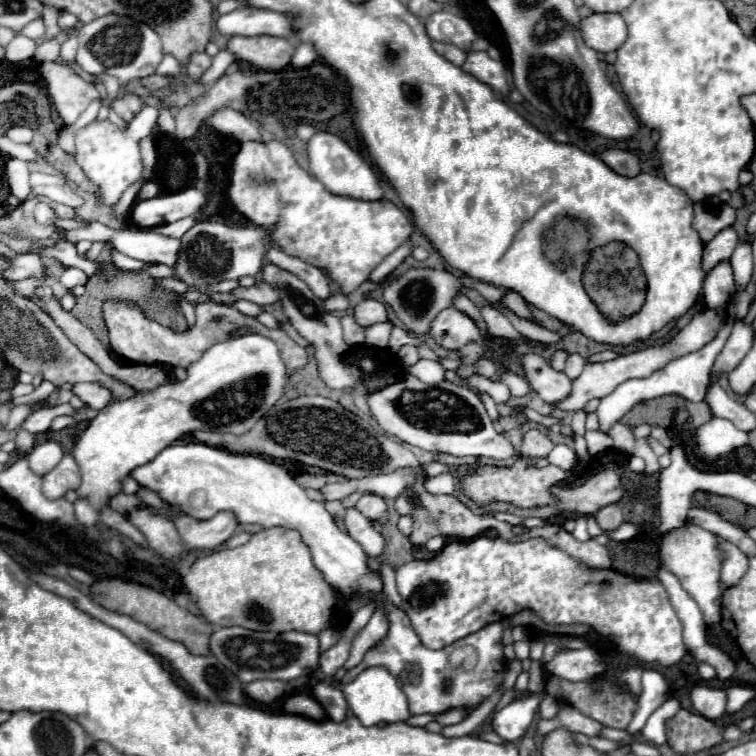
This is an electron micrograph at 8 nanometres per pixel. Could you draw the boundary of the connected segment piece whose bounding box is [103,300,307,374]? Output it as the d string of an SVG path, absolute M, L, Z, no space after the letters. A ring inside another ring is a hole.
M105 302L103 306L103 312L105 312L105 324L109 328L109 340L111 340L111 348L115 354L119 354L121 358L133 362L133 364L147 364L147 366L153 366L153 364L169 364L169 366L181 366L181 368L189 368L193 362L197 362L203 352L207 348L211 348L213 344L219 344L223 340L229 340L231 334L239 328L249 328L251 334L261 334L261 336L267 336L271 338L279 352L281 352L281 358L285 362L285 368L287 368L287 374L295 374L297 370L301 370L305 364L307 364L307 352L303 346L295 344L283 330L269 330L265 328L257 318L251 318L251 316L245 316L245 314L239 314L239 310L235 310L233 306L221 306L221 304L197 304L195 306L195 314L197 314L197 322L193 328L189 328L187 332L183 334L177 334L153 320L147 320L139 308L135 306L129 306L125 302ZM215 318L221 318L219 322L215 322Z

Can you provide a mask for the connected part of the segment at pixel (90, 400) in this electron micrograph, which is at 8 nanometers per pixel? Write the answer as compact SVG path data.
M81 382L81 384L75 384L73 386L73 394L79 396L87 406L95 408L95 410L101 410L105 408L109 402L111 402L111 396L109 396L109 390L101 384L91 384L91 382Z

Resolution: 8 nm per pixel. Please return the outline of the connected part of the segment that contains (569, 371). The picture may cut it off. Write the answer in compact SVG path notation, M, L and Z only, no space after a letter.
M571 354L569 358L567 358L567 366L565 366L565 374L569 376L569 378L577 378L581 372L583 372L583 366L587 364L587 360L583 358L583 356L579 356L579 354Z

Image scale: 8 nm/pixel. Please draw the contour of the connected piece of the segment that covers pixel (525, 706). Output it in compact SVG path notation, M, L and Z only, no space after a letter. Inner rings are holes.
M531 694L529 698L515 698L511 704L495 712L493 730L507 742L519 740L533 722L541 700L541 694Z

